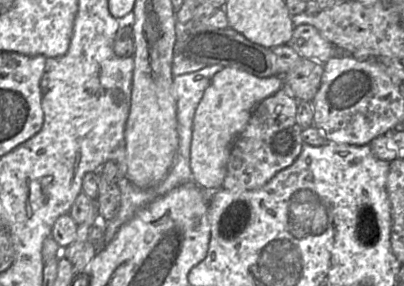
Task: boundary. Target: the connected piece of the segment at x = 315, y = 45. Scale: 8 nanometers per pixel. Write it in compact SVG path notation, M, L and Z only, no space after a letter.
M308 24L295 26L287 45L294 49L300 57L316 60L322 64L339 53L314 26Z

